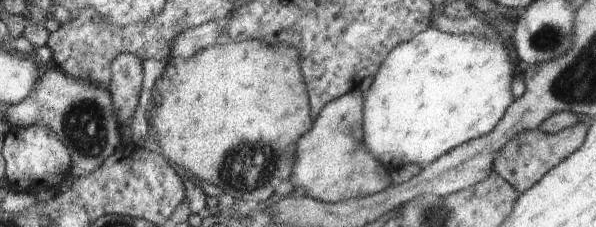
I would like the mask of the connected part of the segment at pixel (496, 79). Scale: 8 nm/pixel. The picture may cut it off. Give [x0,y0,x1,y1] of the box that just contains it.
[363,16,516,172]

